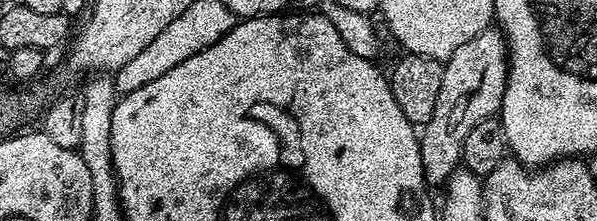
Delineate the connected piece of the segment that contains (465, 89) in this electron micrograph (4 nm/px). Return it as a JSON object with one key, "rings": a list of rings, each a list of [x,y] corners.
{"rings":[[[491,27],[468,39],[443,64],[443,79],[436,98],[436,109],[420,129],[422,166],[427,186],[445,186],[446,181],[462,165],[464,139],[476,123],[495,116],[501,110],[506,91],[508,46],[506,38]]]}

